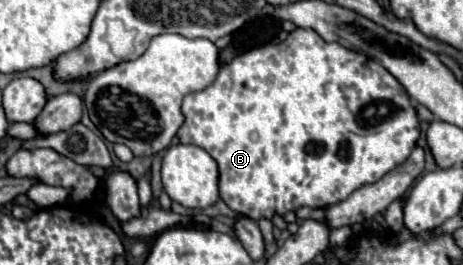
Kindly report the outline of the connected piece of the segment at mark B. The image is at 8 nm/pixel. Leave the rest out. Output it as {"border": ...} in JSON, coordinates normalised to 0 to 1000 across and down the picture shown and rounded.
{"border":[[[635,109],[609,162],[596,170],[570,170],[544,192],[531,192],[514,215],[505,215],[492,245],[484,245],[458,321],[449,321],[441,343],[410,351],[397,366],[393,426],[402,434],[397,472],[384,494],[389,540],[402,547],[428,547],[436,555],[454,592],[467,600],[475,638],[475,743],[479,758],[501,789],[514,796],[549,834],[575,819],[587,826],[587,811],[613,811],[618,796],[639,796],[644,781],[708,781],[730,758],[743,758],[760,721],[782,706],[786,691],[808,691],[821,668],[829,668],[838,645],[860,630],[881,600],[890,577],[890,555],[898,547],[907,517],[907,464],[898,442],[898,411],[877,358],[877,343],[864,328],[864,313],[829,260],[821,238],[765,200],[739,170],[708,162],[683,132],[674,109]]]}

